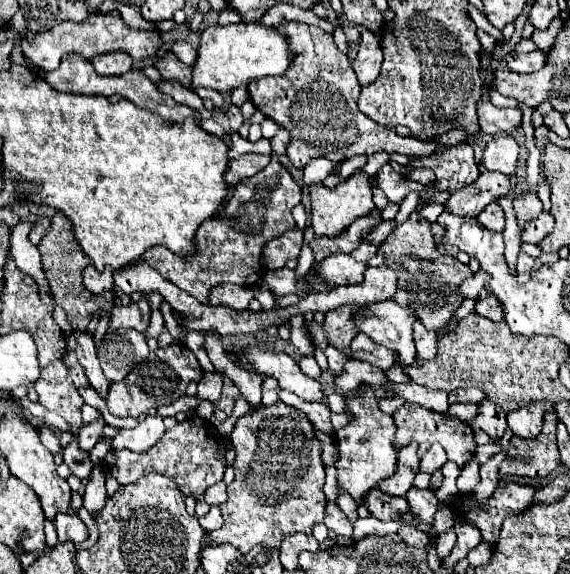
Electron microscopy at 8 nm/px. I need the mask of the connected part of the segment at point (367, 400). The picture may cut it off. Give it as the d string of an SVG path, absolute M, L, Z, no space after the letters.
M365 388L359 398L345 398L347 408L353 414L353 420L335 432L335 440L341 452L341 458L337 460L337 484L345 492L353 496L355 502L361 502L363 496L383 478L393 476L397 466L397 450L393 450L393 432L395 422L393 416L387 416L377 406L377 396L371 388Z

